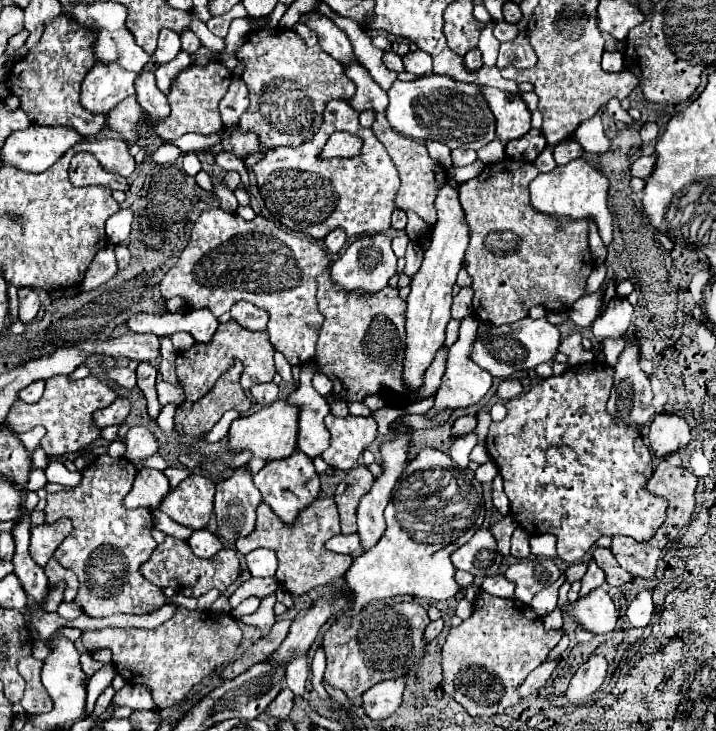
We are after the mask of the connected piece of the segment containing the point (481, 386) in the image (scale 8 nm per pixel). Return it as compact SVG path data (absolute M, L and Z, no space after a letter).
M466 316L460 322L458 342L448 352L446 372L442 376L442 386L436 392L436 402L434 402L434 408L428 410L428 416L436 414L442 408L464 408L464 406L470 406L470 404L478 404L486 396L486 392L490 390L490 386L492 386L490 372L482 370L478 364L470 362L470 358L468 358L470 356L470 346L474 344L474 338L476 338L476 330L478 330L478 318L476 316Z

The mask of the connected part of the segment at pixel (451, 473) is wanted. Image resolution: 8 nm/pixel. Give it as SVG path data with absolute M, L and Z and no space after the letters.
M420 450L398 478L384 516L388 528L380 542L354 558L346 572L346 588L354 594L352 614L372 600L398 594L448 600L464 590L454 580L456 568L450 562L450 554L474 536L486 516L482 484L470 468L458 468L440 450Z

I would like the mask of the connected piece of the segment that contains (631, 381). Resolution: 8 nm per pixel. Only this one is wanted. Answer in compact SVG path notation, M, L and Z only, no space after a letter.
M628 338L626 340L626 348L620 354L616 366L614 366L614 388L610 392L610 400L608 400L608 414L622 424L636 424L640 430L642 426L654 416L654 406L652 406L652 386L650 386L650 378L644 374L644 370L640 368L640 344L638 338Z

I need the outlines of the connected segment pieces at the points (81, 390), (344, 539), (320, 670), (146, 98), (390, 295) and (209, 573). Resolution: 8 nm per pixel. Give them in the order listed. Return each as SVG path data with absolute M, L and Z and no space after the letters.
M52 376L46 380L46 390L40 402L26 404L22 400L14 402L10 408L10 414L6 418L6 424L16 432L28 432L34 426L44 426L46 436L41 440L41 447L46 454L66 454L66 452L80 452L88 448L96 438L100 438L100 428L94 424L92 414L100 408L110 406L116 400L118 392L108 384L98 380L96 376L88 376L84 380L70 382L70 376Z
M338 534L326 542L326 548L338 554L352 554L356 548L360 548L360 538L358 534Z
M320 646L320 648L316 650L314 660L312 660L312 690L314 690L314 694L318 694L320 698L328 700L328 694L326 694L324 688L322 688L322 678L324 678L325 669L326 656L324 650L322 650L322 646Z
M142 70L136 82L136 98L144 110L148 126L158 124L160 120L166 120L170 116L170 106L166 96L154 86L154 74L148 70Z
M328 270L318 274L316 282L318 282L318 292L316 292L318 312L324 316L324 322L320 326L314 360L320 372L324 372L332 380L334 384L332 394L336 398L342 398L344 402L362 402L366 396L378 394L378 388L382 386L394 392L404 392L402 358L404 358L404 336L406 336L404 330L406 302L398 296L398 288L386 286L376 294L368 294L364 290L346 290L332 282Z
M166 536L166 540L162 544L158 544L158 548L150 556L150 560L142 566L142 574L144 574L146 580L156 584L158 588L170 586L176 592L182 592L184 596L198 598L202 594L206 594L208 590L212 590L212 588L226 590L230 584L234 584L236 578L238 578L238 566L240 566L240 562L238 562L234 550L224 548L214 558L200 560L200 558L194 556L188 542L172 538L172 536Z

